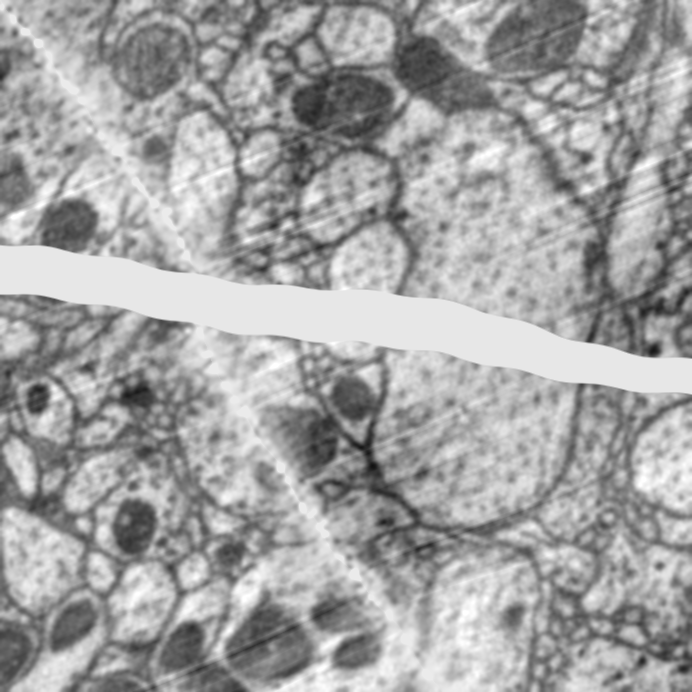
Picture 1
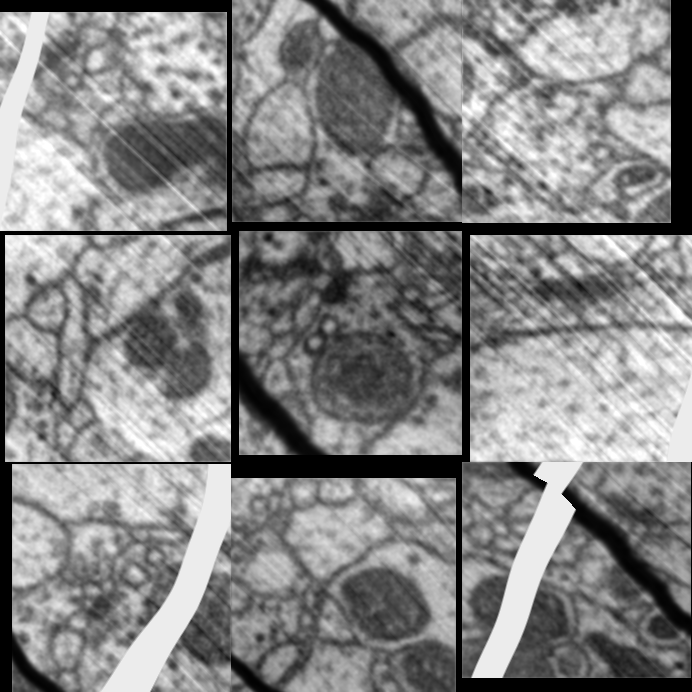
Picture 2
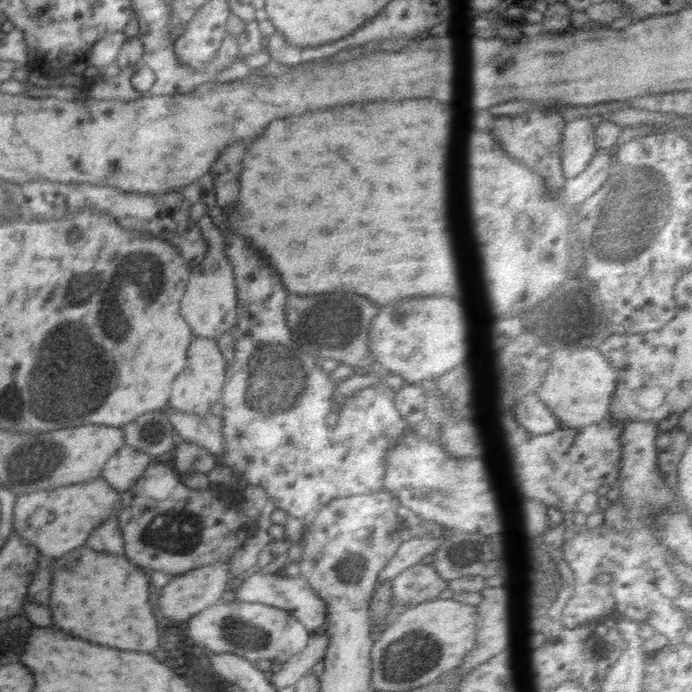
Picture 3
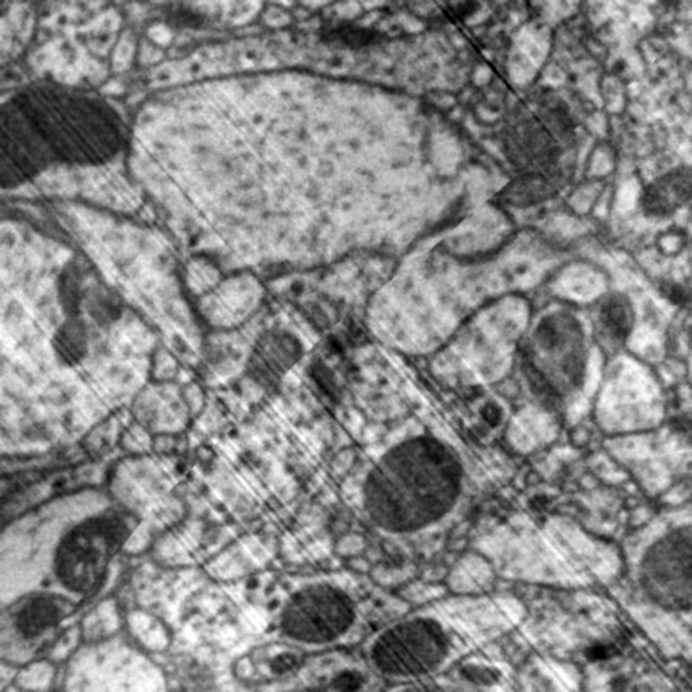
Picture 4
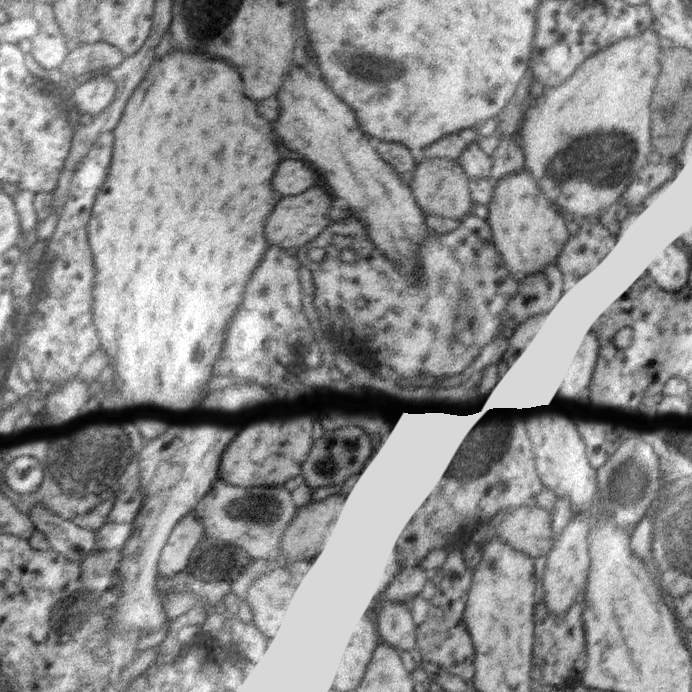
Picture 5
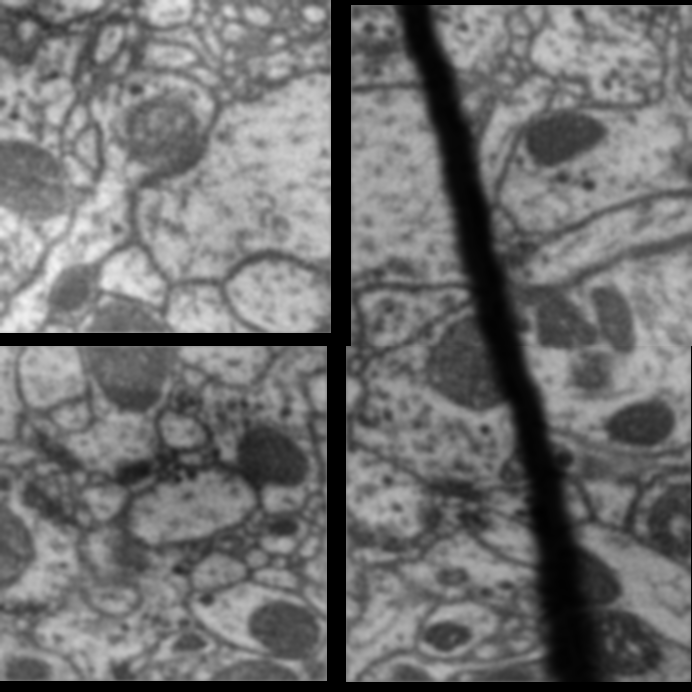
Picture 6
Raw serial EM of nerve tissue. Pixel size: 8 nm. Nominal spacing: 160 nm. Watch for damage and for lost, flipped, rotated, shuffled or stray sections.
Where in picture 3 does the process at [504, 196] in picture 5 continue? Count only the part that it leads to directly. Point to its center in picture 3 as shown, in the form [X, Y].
[78, 509]

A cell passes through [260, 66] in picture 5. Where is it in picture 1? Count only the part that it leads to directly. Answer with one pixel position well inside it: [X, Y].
[480, 610]

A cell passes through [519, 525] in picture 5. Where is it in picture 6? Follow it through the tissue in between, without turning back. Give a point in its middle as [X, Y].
[217, 569]

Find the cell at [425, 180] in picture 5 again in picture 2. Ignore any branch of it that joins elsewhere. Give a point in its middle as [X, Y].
[96, 447]

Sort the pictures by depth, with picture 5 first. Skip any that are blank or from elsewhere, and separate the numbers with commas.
5, 4, 2, 6, 1, 3

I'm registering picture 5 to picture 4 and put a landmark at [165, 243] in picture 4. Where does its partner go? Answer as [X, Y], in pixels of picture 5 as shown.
[277, 134]

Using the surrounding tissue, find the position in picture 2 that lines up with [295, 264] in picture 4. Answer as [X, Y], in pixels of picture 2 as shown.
[162, 513]

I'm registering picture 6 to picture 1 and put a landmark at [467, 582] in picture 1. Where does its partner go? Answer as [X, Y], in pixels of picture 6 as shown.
[519, 188]

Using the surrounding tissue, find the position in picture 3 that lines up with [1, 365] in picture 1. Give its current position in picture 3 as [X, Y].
[315, 691]

